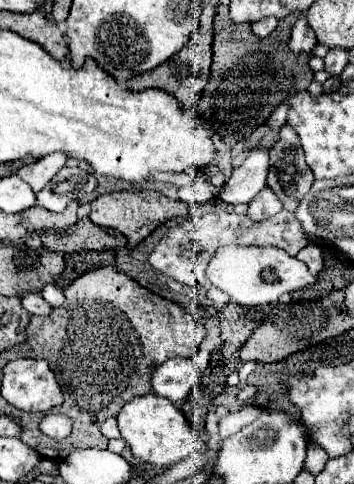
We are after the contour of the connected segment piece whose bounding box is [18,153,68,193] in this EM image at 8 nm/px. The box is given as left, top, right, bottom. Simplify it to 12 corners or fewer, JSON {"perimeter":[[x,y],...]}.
{"perimeter":[[64,153],[26,165],[18,177],[38,193],[66,165]]}

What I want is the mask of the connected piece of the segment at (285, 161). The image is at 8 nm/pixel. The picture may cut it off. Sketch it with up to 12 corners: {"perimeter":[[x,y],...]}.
{"perimeter":[[288,125],[270,151],[268,185],[294,213],[314,183]]}

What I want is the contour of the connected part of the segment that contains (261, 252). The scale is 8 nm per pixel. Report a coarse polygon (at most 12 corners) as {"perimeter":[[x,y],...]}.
{"perimeter":[[220,247],[208,263],[220,291],[266,305],[316,281],[276,247]]}

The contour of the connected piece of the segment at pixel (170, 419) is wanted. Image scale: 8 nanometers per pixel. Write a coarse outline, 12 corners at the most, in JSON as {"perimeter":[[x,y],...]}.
{"perimeter":[[154,393],[118,415],[132,455],[172,467],[208,451],[180,409]]}

